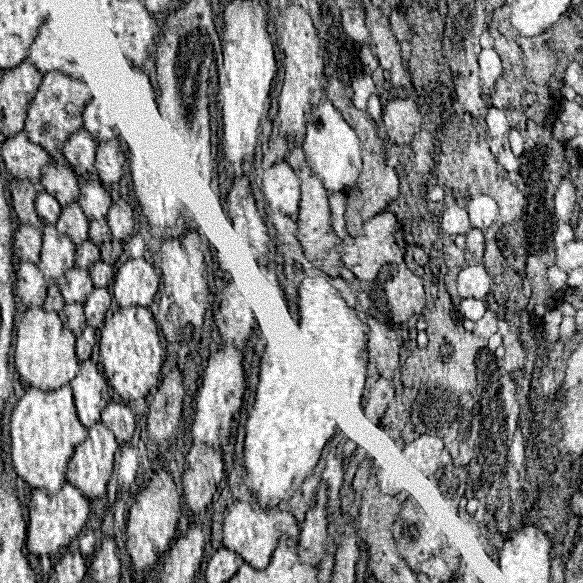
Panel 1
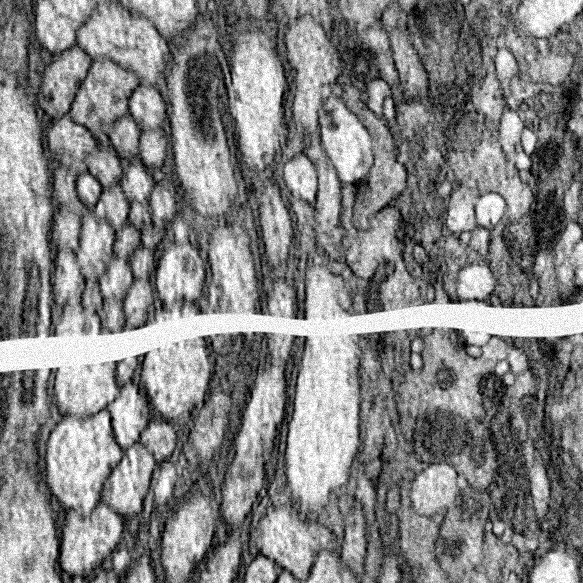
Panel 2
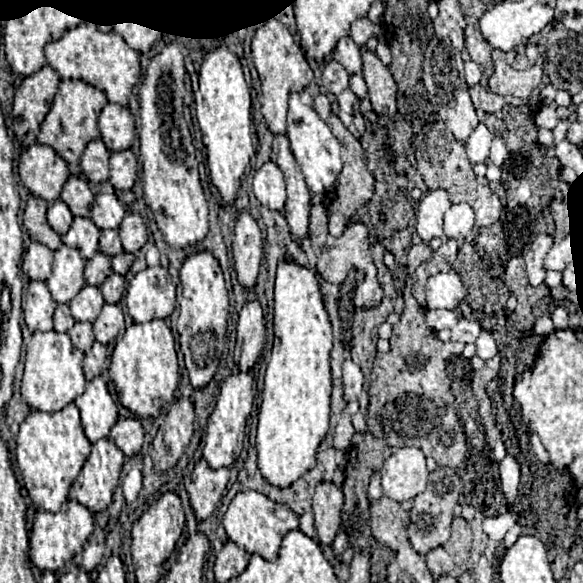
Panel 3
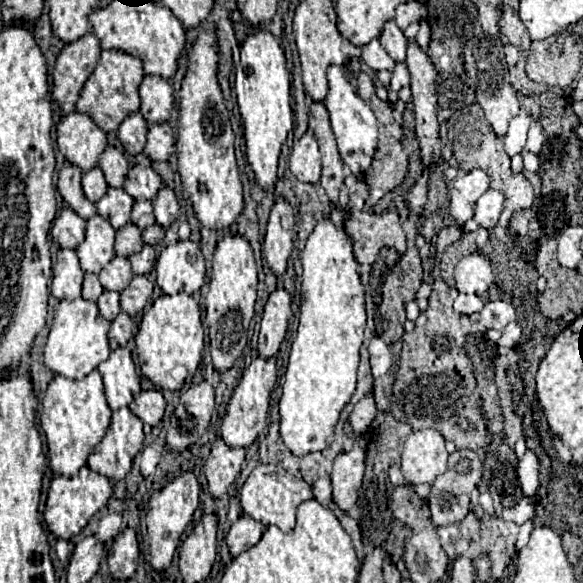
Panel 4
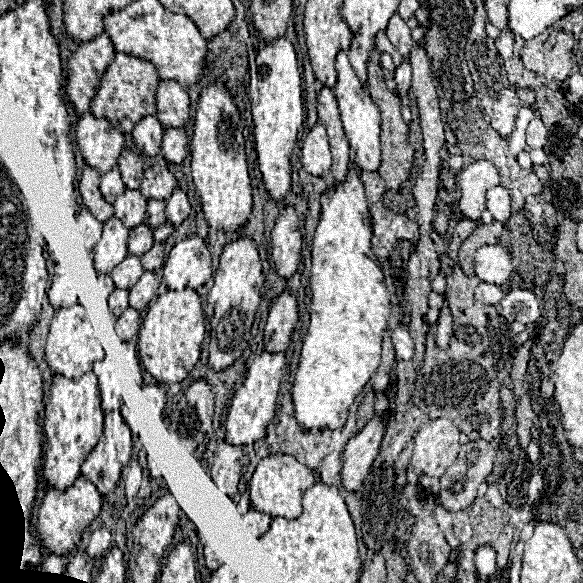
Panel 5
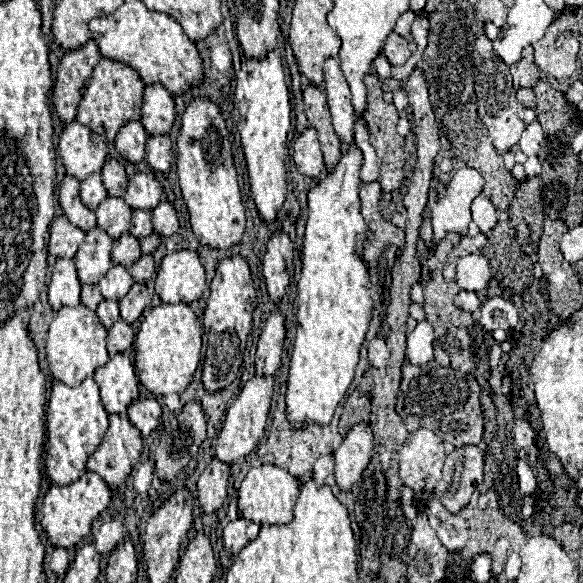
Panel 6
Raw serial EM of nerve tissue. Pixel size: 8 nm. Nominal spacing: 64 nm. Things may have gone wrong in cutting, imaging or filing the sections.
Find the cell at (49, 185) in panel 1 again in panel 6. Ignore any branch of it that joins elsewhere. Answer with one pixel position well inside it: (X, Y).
(114, 174)

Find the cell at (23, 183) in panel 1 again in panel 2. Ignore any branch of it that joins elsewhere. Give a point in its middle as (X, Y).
(65, 177)

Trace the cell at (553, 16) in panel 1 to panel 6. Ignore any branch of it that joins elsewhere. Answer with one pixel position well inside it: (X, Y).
(531, 17)

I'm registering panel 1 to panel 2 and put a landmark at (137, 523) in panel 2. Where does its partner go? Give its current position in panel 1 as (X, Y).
(102, 508)

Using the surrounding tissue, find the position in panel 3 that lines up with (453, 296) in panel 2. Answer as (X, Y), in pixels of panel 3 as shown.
(423, 304)

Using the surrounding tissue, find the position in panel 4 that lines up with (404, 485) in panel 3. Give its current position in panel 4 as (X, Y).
(424, 467)

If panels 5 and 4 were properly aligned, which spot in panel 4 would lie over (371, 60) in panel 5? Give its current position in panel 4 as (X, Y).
(365, 71)

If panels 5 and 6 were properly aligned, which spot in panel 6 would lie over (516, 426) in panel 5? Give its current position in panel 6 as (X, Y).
(501, 433)

